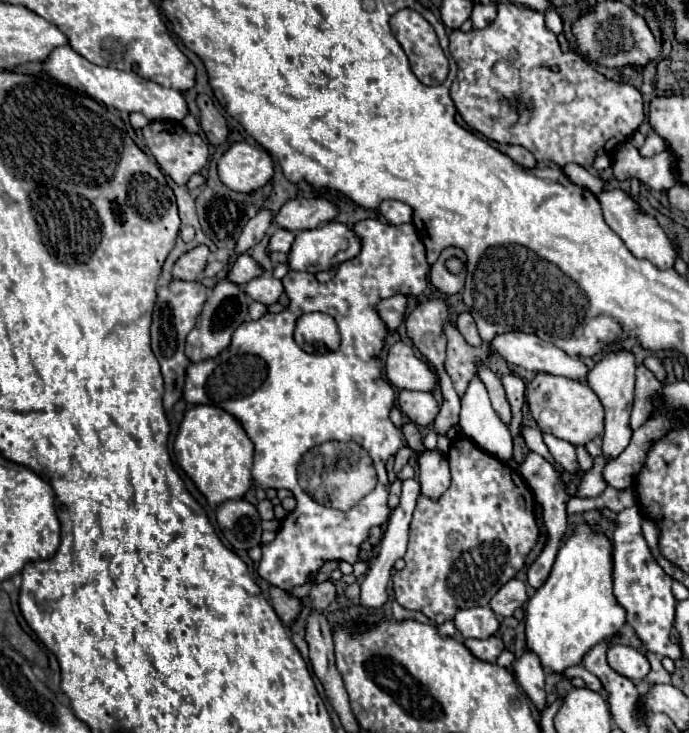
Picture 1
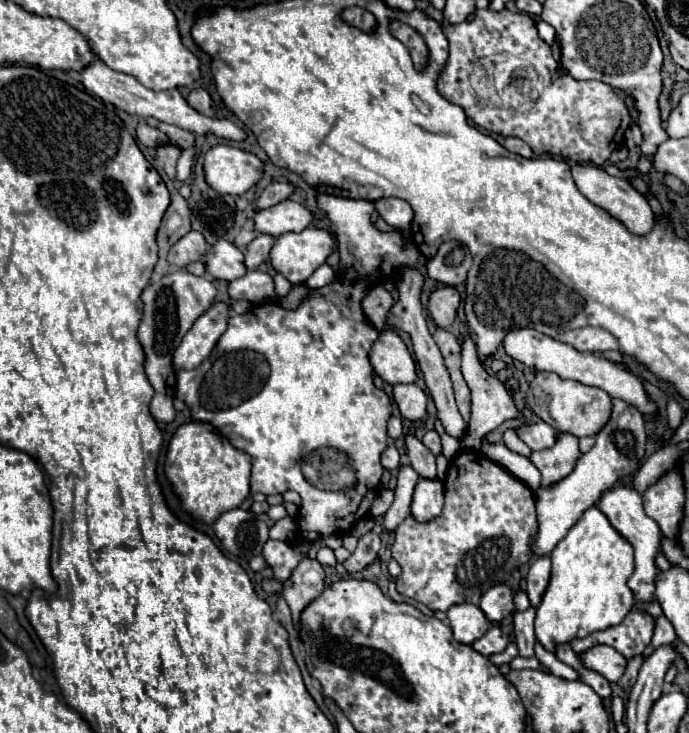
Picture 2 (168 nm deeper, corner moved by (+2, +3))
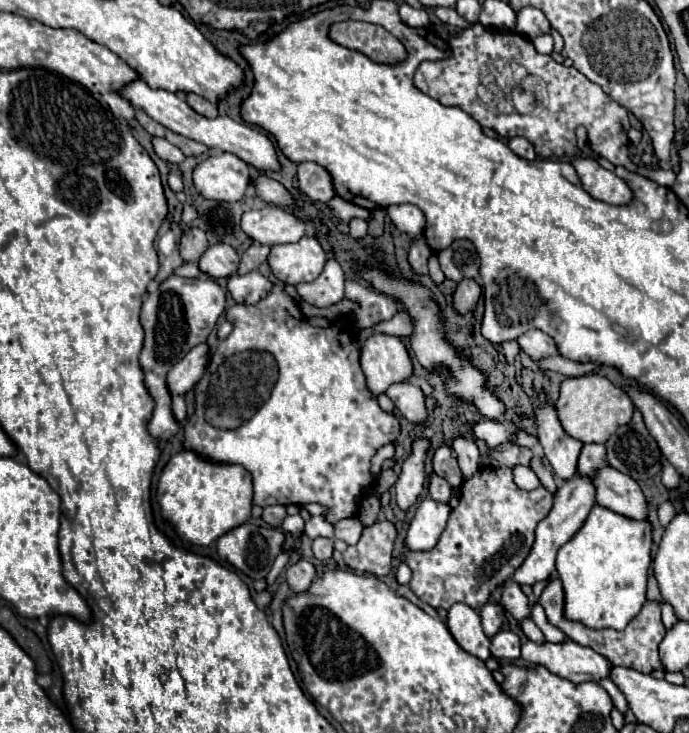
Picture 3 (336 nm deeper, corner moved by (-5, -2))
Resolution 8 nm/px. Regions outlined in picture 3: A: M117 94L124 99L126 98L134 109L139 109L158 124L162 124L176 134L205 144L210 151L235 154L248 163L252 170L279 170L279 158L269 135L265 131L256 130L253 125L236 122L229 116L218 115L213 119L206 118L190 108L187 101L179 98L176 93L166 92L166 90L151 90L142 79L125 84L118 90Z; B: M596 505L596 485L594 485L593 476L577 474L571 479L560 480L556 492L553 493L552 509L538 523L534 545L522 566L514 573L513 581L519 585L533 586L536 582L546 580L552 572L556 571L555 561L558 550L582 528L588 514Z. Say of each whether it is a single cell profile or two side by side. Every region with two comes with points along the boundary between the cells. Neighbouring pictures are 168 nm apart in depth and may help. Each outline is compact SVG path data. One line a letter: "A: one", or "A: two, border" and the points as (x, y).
A: one
B: one

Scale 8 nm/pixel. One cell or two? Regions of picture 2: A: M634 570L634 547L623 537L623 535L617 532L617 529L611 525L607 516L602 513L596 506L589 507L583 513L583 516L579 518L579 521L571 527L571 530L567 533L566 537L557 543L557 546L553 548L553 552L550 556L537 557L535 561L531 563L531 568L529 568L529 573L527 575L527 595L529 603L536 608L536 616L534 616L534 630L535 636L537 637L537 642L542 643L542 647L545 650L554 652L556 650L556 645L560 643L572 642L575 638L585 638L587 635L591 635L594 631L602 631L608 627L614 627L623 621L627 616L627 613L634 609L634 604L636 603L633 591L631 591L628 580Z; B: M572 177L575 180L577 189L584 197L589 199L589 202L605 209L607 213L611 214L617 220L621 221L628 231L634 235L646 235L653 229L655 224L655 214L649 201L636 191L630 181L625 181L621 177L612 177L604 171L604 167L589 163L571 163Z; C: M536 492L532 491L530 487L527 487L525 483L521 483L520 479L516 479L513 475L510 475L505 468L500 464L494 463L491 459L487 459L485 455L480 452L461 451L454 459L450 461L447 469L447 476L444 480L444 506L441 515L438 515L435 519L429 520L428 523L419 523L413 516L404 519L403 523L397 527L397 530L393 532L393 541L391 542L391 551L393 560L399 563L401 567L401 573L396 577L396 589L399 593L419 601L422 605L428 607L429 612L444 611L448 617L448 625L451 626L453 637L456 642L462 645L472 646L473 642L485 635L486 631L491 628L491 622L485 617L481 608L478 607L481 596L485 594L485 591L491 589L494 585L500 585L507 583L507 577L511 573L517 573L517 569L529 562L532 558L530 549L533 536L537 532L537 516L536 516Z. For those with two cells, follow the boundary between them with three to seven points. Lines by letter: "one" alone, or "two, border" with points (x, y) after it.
A: two, border (550, 556), (551, 570), (548, 585), (536, 607)
B: one
C: two, border (477, 605), (471, 602), (461, 602), (453, 604), (446, 612)

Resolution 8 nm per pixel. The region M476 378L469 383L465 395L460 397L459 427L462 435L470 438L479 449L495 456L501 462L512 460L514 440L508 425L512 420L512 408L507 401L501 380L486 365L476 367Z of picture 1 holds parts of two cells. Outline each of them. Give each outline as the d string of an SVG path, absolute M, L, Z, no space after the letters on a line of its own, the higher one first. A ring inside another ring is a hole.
M479 364L476 370L476 378L480 379L484 386L487 387L496 414L499 415L499 418L501 418L505 424L510 425L512 420L512 408L510 407L509 401L507 401L503 383L486 365Z
M474 378L469 383L465 395L460 397L459 427L462 435L470 438L479 449L495 456L501 462L512 460L514 452L514 440L511 437L508 425L499 418L490 400L487 387L480 379Z

